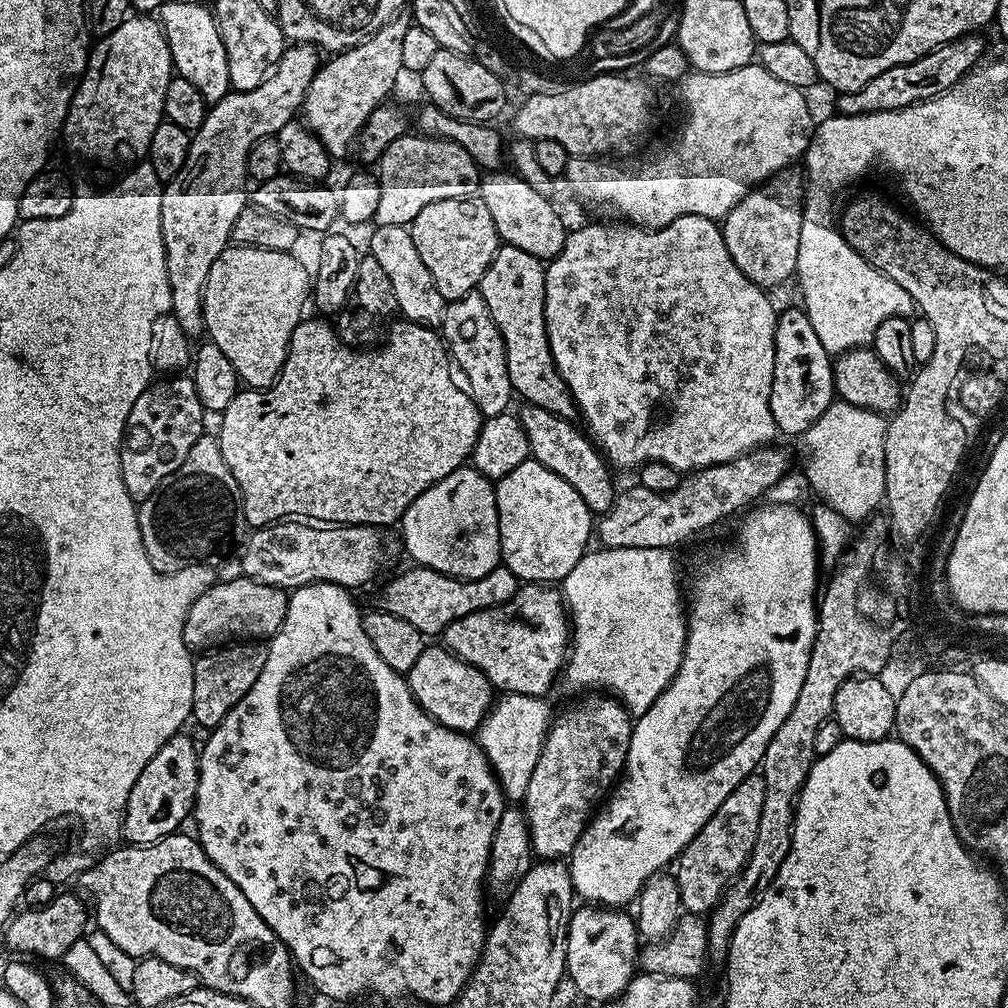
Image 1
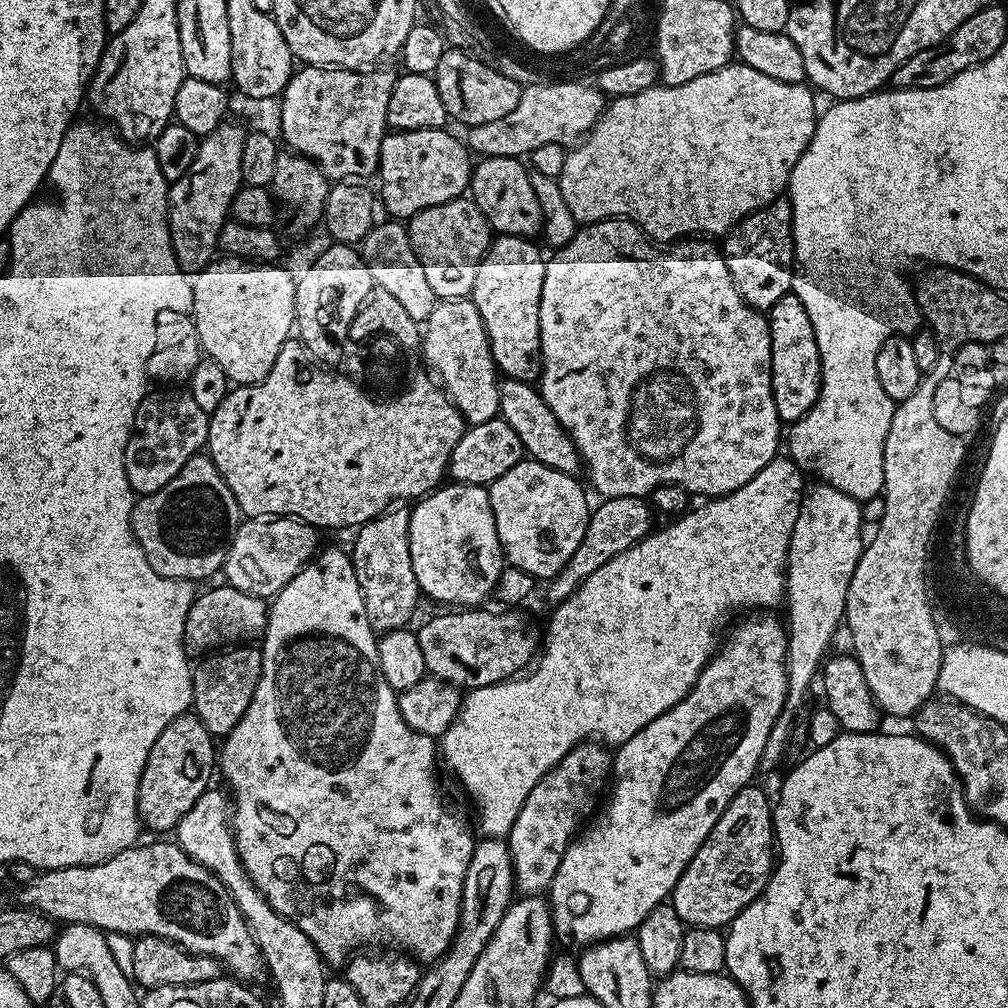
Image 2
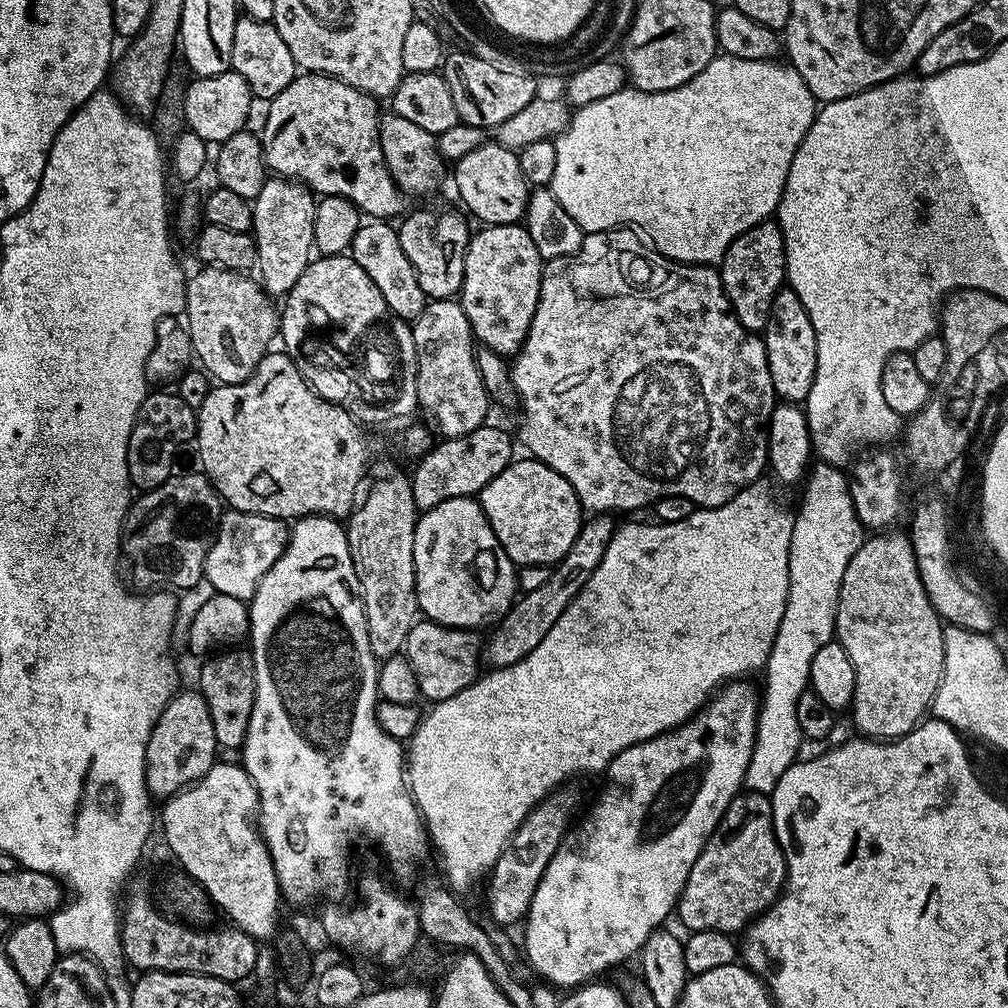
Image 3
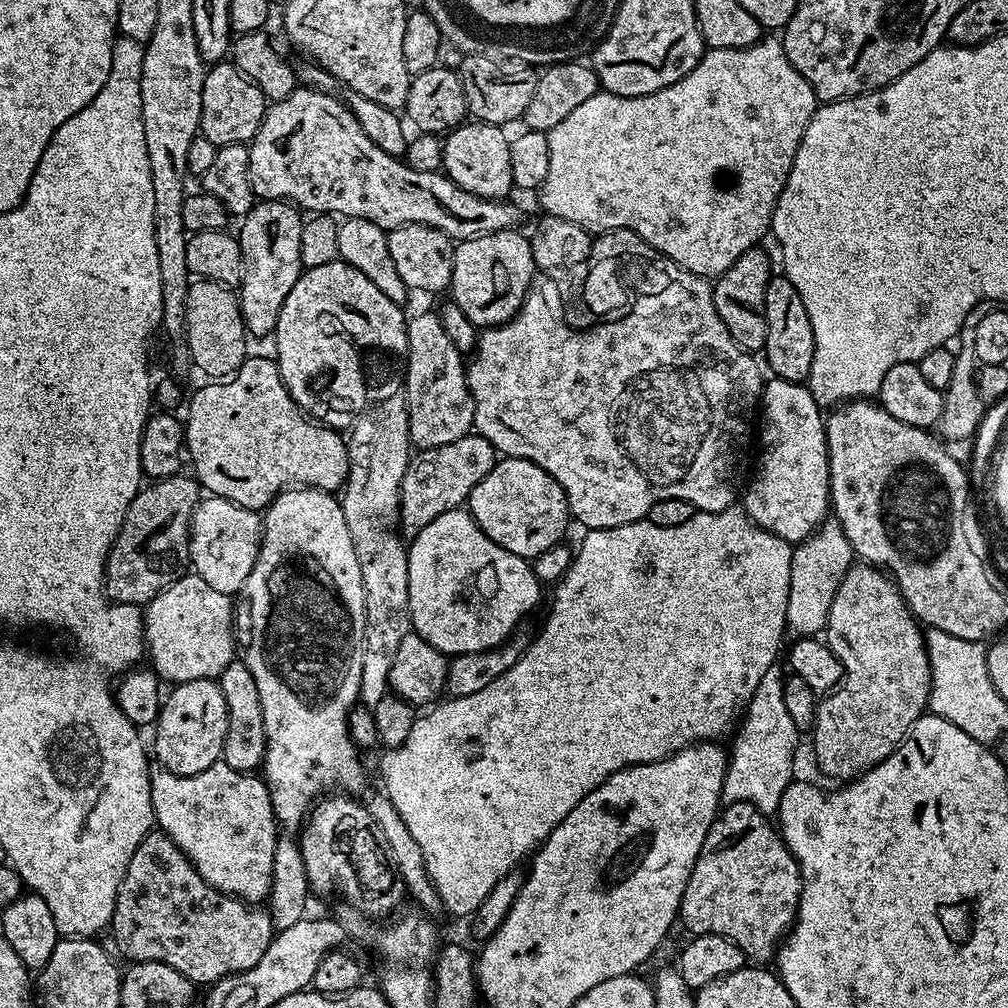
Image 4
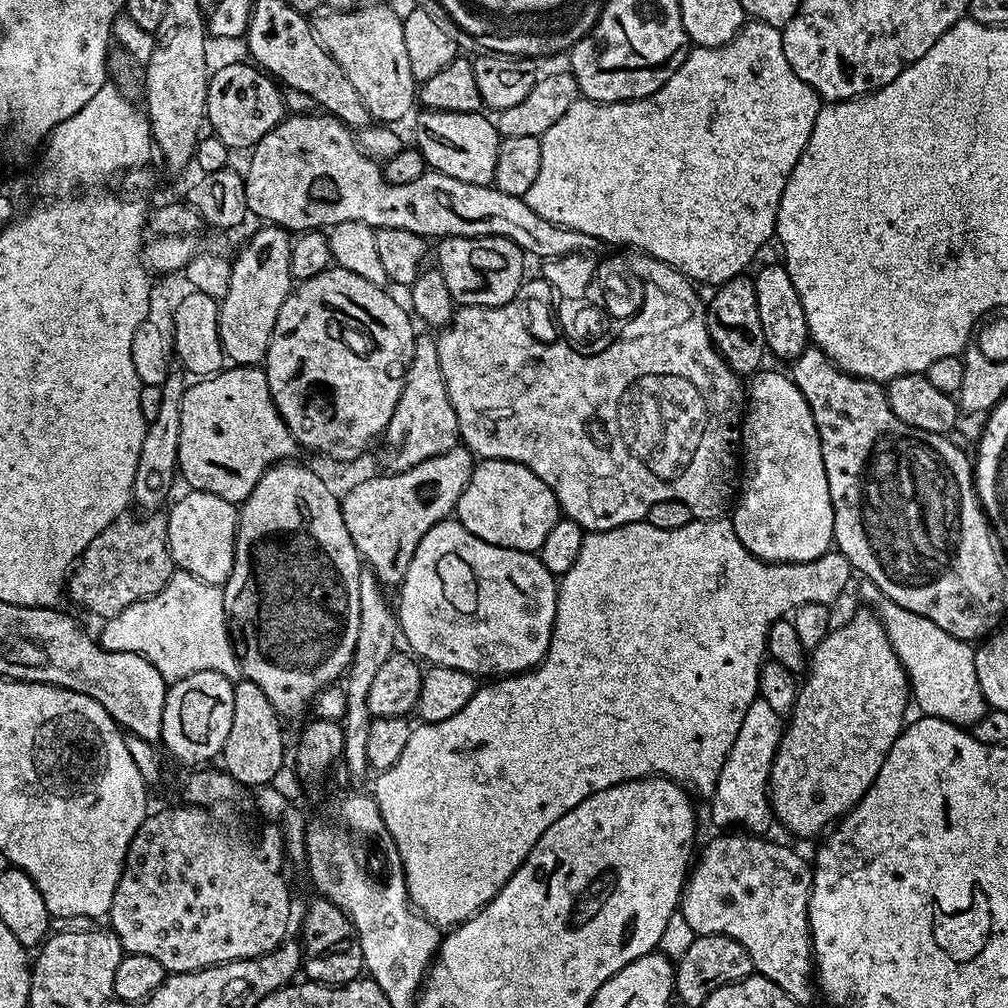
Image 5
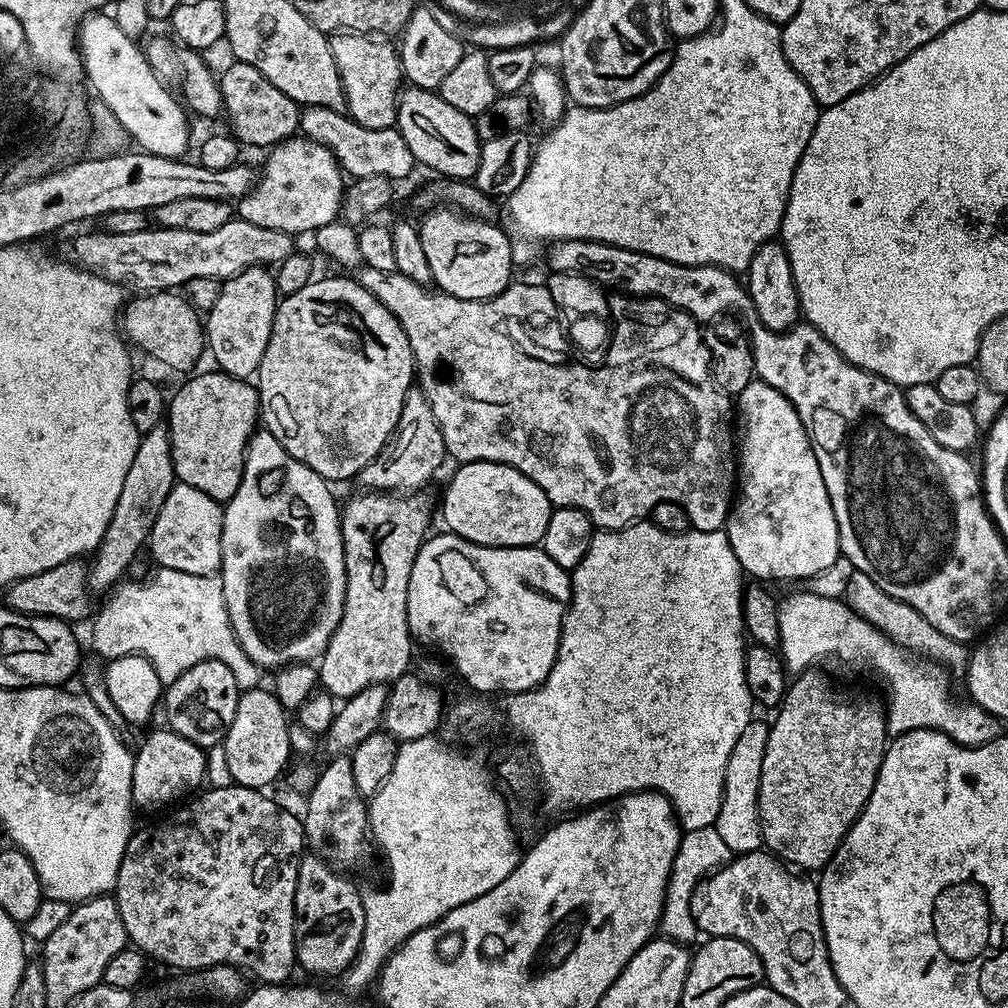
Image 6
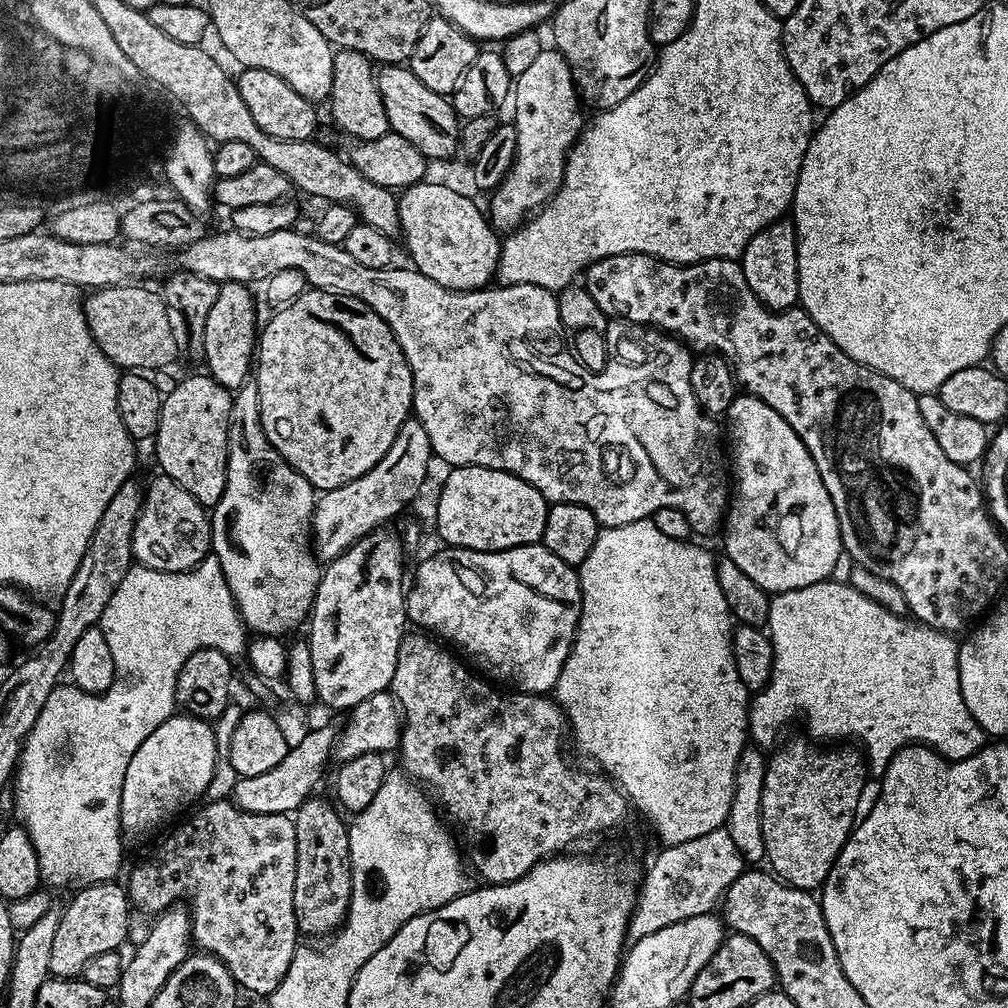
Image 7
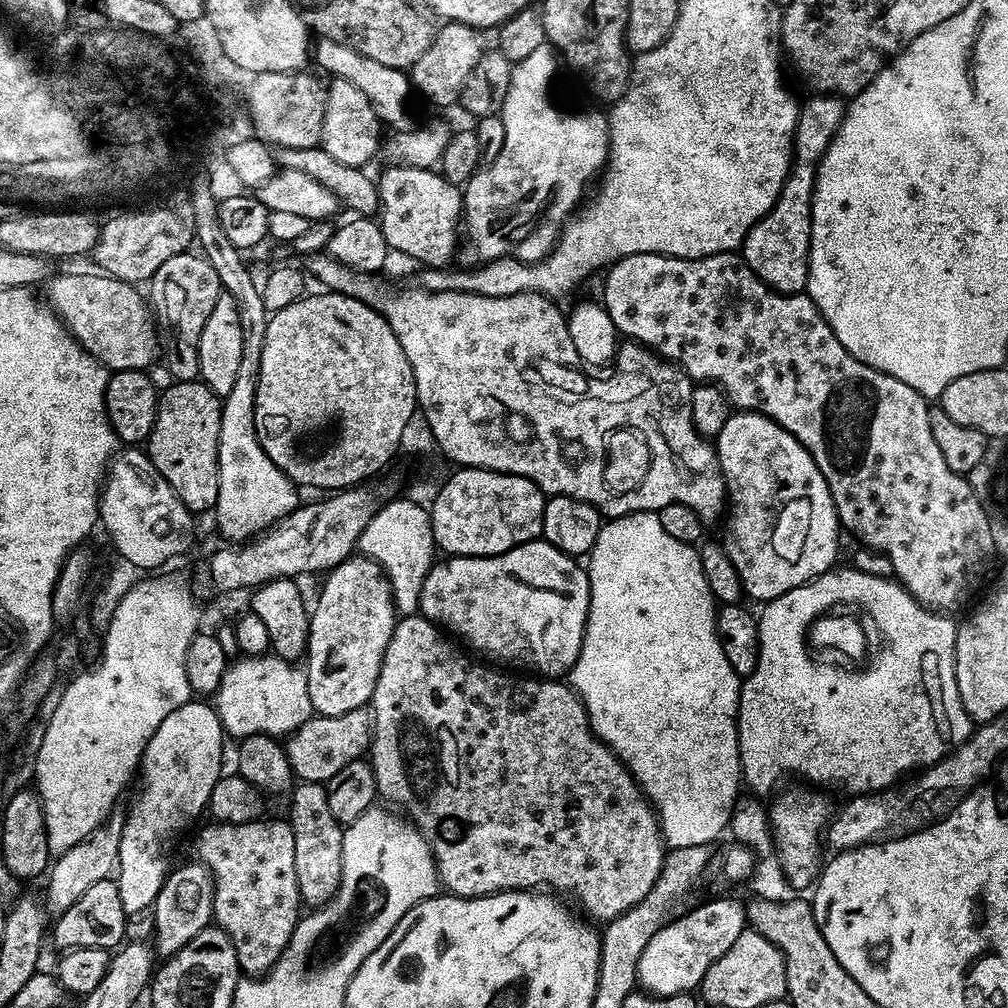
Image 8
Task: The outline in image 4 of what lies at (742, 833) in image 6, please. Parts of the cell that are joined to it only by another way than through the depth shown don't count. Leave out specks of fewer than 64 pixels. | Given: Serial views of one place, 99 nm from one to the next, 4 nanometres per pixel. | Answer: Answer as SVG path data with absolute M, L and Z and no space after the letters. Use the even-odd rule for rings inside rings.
M779 667L766 670L766 674L762 674L762 682L758 682L758 690L754 690L748 707L742 713L744 725L735 729L736 741L732 748L730 744L728 769L720 795L724 804L750 802L759 812L779 813L782 794L794 780L792 759L796 756L798 739L794 721L786 710L786 701L782 699L785 679L785 673L780 673Z

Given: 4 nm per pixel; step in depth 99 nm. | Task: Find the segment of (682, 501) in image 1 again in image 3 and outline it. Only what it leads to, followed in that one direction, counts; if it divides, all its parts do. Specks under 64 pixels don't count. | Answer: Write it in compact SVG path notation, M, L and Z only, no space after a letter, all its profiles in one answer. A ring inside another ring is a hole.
M608 514L589 515L581 523L578 538L574 538L574 546L570 546L560 563L552 568L550 578L538 587L538 590L523 593L512 607L499 617L497 624L500 625L493 630L492 637L485 639L482 644L482 660L489 669L514 666L514 662L526 658L526 654L530 654L530 650L534 650L534 646L538 646L538 642L546 638L550 626L554 626L554 622L562 618L562 610L570 606L582 586L586 586L598 562L602 562L602 554L606 554L606 546L618 527L617 521L612 520L615 519Z

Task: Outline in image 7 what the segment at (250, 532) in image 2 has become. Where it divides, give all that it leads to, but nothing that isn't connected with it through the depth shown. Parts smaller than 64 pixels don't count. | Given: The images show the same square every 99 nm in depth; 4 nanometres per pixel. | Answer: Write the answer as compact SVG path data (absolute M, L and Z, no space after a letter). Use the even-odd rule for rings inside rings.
M156 474L146 484L144 505L134 526L132 554L135 563L158 571L191 572L211 547L212 521L204 505L169 476Z

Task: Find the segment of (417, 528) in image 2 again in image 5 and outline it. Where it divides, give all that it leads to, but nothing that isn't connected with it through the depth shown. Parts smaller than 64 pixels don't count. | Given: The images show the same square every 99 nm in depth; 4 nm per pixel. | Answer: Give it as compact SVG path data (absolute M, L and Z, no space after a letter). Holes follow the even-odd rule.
M449 518L438 522L430 530L426 530L422 542L418 542L418 550L414 550L414 558L406 570L404 580L398 586L398 592L400 592L400 604L398 603L400 635L403 643L406 642L409 644L407 647L410 649L411 655L419 658L421 661L429 660L427 663L437 668L462 670L466 674L477 678L483 678L483 676L488 676L484 678L516 676L519 672L526 672L530 668L535 668L548 655L548 647L552 641L552 627L554 626L554 618L556 617L557 587L557 577L552 575L550 570L543 565L539 555L510 550L502 546L494 546L490 542L482 542L482 538L470 534L470 530L466 530L466 526L462 526L459 520Z

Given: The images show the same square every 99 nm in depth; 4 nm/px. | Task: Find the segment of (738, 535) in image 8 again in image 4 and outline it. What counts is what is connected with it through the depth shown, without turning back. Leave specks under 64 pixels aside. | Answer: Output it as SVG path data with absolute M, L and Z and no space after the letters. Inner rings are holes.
M775 378L769 379L765 383L764 393L760 396L758 416L760 419L758 424L760 457L757 460L755 457L754 471L750 476L750 487L742 496L742 507L744 513L759 528L787 540L789 544L795 546L816 531L830 512L828 447L824 429L826 416L822 411L822 405L812 397L812 391L803 383Z

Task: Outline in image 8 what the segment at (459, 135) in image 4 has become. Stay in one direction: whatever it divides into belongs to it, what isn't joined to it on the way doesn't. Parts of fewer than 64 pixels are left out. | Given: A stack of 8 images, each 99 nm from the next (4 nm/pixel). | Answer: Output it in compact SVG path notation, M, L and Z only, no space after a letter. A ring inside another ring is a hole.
M323 38L315 41L314 64L317 64L322 71L329 72L329 77L354 82L354 86L358 86L358 90L362 90L362 94L370 98L370 102L376 108L376 113L380 115L385 125L393 124L391 127L396 130L409 127L408 99L414 96L414 85L405 69L382 66L382 62L374 62L374 58L366 58L350 46L342 46L338 42Z

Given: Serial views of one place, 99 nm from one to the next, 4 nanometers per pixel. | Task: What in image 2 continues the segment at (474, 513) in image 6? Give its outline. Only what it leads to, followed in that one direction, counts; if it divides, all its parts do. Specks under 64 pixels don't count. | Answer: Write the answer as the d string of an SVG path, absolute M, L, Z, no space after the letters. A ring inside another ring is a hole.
M525 458L519 460L510 470L506 470L502 478L487 485L490 506L494 510L494 526L500 539L500 551L509 565L547 582L564 569L566 562L570 562L574 550L578 550L582 543L582 534L586 534L590 515L590 503L584 497L585 485L580 485L576 479L575 475L559 472L550 466L539 464L536 460Z

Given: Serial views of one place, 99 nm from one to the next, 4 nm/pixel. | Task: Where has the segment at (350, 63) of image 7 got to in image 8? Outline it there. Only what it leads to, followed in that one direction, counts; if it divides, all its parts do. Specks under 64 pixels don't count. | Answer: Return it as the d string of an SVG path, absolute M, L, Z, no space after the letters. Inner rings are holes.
M333 79L327 85L328 109L326 118L322 120L322 138L319 147L330 154L330 158L338 158L338 162L344 162L346 166L364 168L367 160L372 160L382 148L382 121L380 115L376 113L375 106L354 86L354 82Z

